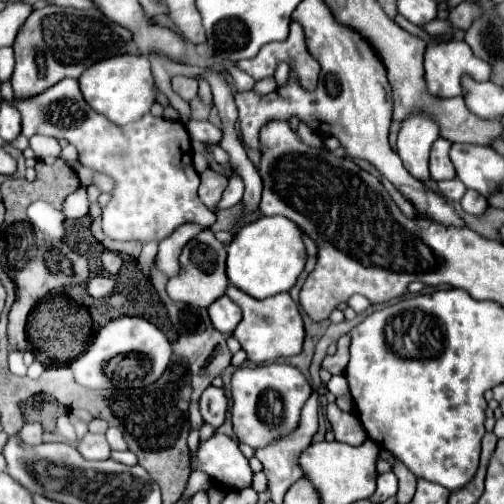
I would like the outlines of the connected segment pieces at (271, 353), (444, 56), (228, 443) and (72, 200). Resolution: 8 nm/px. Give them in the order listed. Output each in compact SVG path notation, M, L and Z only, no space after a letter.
M230 285L226 289L226 295L242 307L242 321L232 331L232 337L236 337L242 345L242 349L248 353L248 359L254 363L274 361L278 357L292 357L302 351L302 343L306 337L302 315L298 311L298 305L292 301L288 293L278 293L270 299L254 299L248 293L242 293L240 289L234 289Z
M446 41L438 45L428 45L424 53L424 81L426 91L438 99L450 99L464 95L464 87L460 83L462 75L470 75L474 81L488 81L490 79L490 65L478 57L474 57L472 49L466 45L466 41Z
M214 433L210 439L200 441L196 453L190 455L190 469L204 471L216 485L230 487L230 491L252 485L252 469L238 441L222 433Z
M80 187L76 189L74 193L70 193L64 201L64 215L68 219L80 219L84 215L88 215L88 207L90 207L90 201L88 201L88 195L86 195L86 189Z

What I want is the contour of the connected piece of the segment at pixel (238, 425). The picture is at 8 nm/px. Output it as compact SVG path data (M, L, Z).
M268 363L258 365L256 369L240 367L232 377L232 423L238 439L254 449L266 447L268 441L278 441L282 437L290 437L290 433L300 423L300 411L308 397L312 395L312 387L300 369L286 363Z

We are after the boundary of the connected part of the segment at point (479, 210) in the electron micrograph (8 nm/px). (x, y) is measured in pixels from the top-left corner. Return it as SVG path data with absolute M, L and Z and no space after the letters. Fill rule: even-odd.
M468 189L468 191L464 193L464 197L462 197L460 205L462 205L462 209L464 209L466 213L482 215L482 213L484 213L484 209L488 207L488 201L486 201L480 193L476 193L476 191L470 191L470 189Z

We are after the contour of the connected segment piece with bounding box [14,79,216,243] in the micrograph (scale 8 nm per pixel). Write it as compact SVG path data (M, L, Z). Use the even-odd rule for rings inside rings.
M64 79L30 99L14 99L22 115L22 135L36 133L54 139L66 139L78 149L78 161L116 181L112 199L102 209L102 229L116 241L162 241L184 223L210 227L216 217L198 199L200 177L192 165L190 135L178 121L144 115L142 121L120 129L84 101L78 81ZM172 143L172 151L170 151Z

